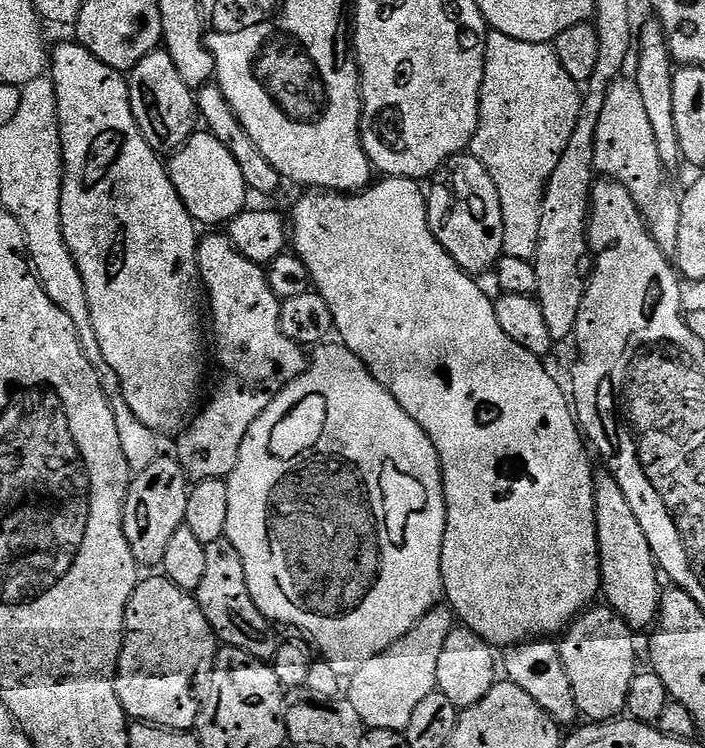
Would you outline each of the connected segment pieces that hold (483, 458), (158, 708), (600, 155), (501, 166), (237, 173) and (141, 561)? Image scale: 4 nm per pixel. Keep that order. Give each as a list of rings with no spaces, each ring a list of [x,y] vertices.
[[[384,178],[381,179],[381,181],[381,184],[379,184],[379,182],[373,183],[371,186],[355,194],[341,194],[339,192],[325,192],[323,190],[312,190],[304,194],[308,196],[302,197],[301,200],[293,206],[292,220],[290,216],[291,247],[293,244],[293,246],[296,247],[293,248],[295,255],[300,256],[302,262],[306,262],[306,270],[310,270],[315,291],[319,292],[322,298],[326,298],[326,306],[330,306],[330,314],[334,314],[334,322],[336,323],[334,332],[338,337],[339,343],[351,350],[353,354],[368,367],[370,374],[398,401],[402,406],[402,410],[406,410],[406,414],[410,414],[410,418],[414,418],[414,422],[418,422],[418,426],[422,426],[422,430],[426,430],[426,434],[434,442],[434,450],[438,450],[438,458],[442,466],[442,478],[444,479],[446,514],[448,515],[446,534],[442,542],[442,582],[444,583],[444,596],[446,597],[447,607],[452,609],[455,619],[459,621],[463,627],[469,628],[474,634],[482,637],[487,644],[491,644],[497,649],[511,649],[513,646],[527,641],[529,638],[555,637],[555,632],[557,632],[557,634],[563,633],[568,625],[595,601],[592,599],[598,596],[602,588],[600,578],[600,551],[598,550],[598,534],[596,533],[596,506],[594,504],[596,476],[594,475],[594,471],[592,472],[592,460],[588,457],[589,449],[586,447],[585,437],[582,435],[582,429],[576,419],[573,405],[570,403],[569,393],[565,391],[565,389],[564,392],[560,389],[559,382],[548,373],[548,368],[544,365],[545,361],[541,359],[541,357],[530,354],[530,350],[522,350],[522,346],[518,346],[513,340],[506,338],[506,333],[502,331],[502,326],[498,326],[498,314],[496,313],[496,305],[493,297],[491,295],[488,297],[487,294],[472,281],[475,279],[473,279],[469,273],[463,272],[454,262],[454,258],[450,258],[450,254],[446,254],[446,250],[436,241],[428,225],[428,201],[426,199],[425,189],[415,180]]]
[[[160,574],[149,580],[141,579],[128,603],[124,630],[124,645],[120,651],[120,660],[116,663],[116,693],[124,712],[133,721],[158,728],[173,728],[175,732],[195,729],[218,651],[216,634],[204,617],[195,595],[182,591]]]
[[[621,78],[608,91],[595,136],[595,168],[599,175],[615,180],[631,193],[648,221],[648,231],[658,243],[659,249],[664,256],[675,257],[681,221],[681,199],[670,192],[664,192],[666,168],[658,154],[645,100],[633,79]]]
[[[489,31],[484,55],[478,127],[470,152],[478,158],[478,162],[482,162],[482,166],[486,166],[490,178],[494,178],[494,186],[498,189],[504,215],[506,256],[535,261],[538,230],[542,230],[544,187],[548,185],[550,174],[554,174],[554,166],[558,166],[558,158],[562,158],[562,150],[566,150],[570,142],[570,134],[574,134],[574,126],[578,126],[581,103],[581,85],[576,84],[574,78],[566,74],[566,70],[562,70],[562,62],[558,62],[558,54],[552,44],[518,42],[518,38]]]
[[[200,130],[193,134],[180,151],[171,153],[166,167],[168,177],[174,182],[174,190],[178,190],[186,210],[197,225],[224,226],[238,213],[245,211],[247,204],[244,203],[250,197],[250,190],[242,178],[242,170],[238,170],[234,154],[230,154],[230,150],[226,150],[226,146],[218,142],[211,132]]]
[[[162,454],[154,462],[150,462],[150,466],[146,466],[146,470],[133,475],[132,484],[128,488],[124,503],[124,533],[126,540],[130,542],[130,550],[134,554],[137,565],[163,565],[166,545],[170,542],[170,538],[174,538],[174,530],[185,527],[184,519],[186,518],[186,502],[189,491],[190,477],[184,473],[180,461],[168,454]]]

